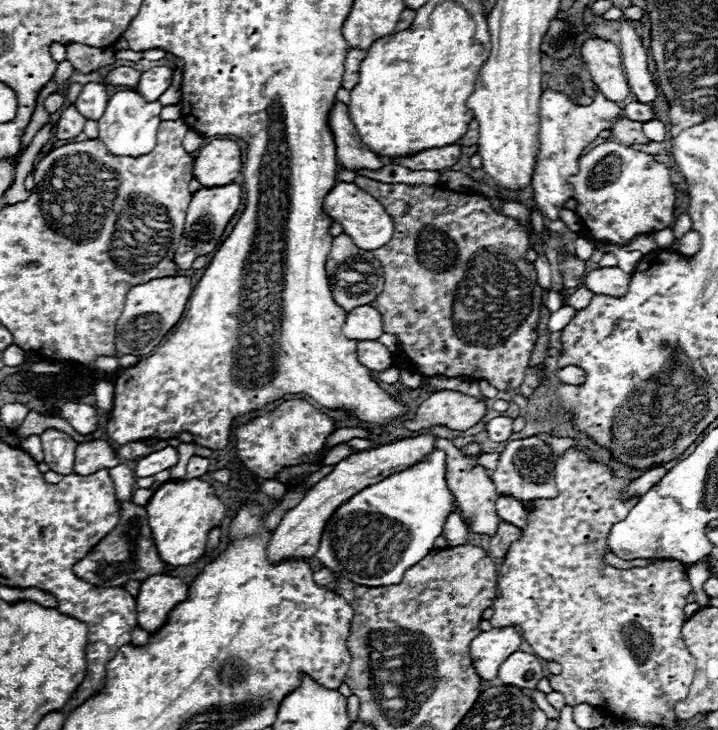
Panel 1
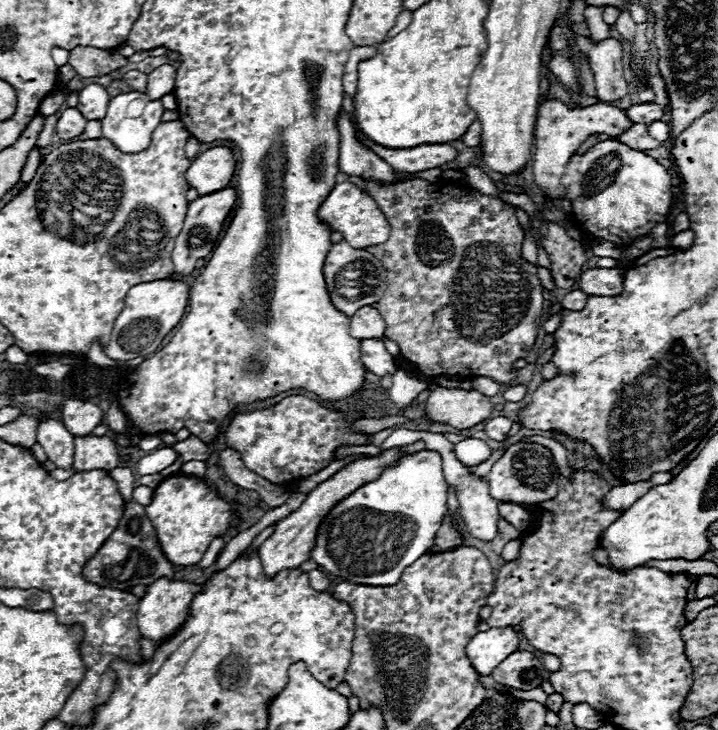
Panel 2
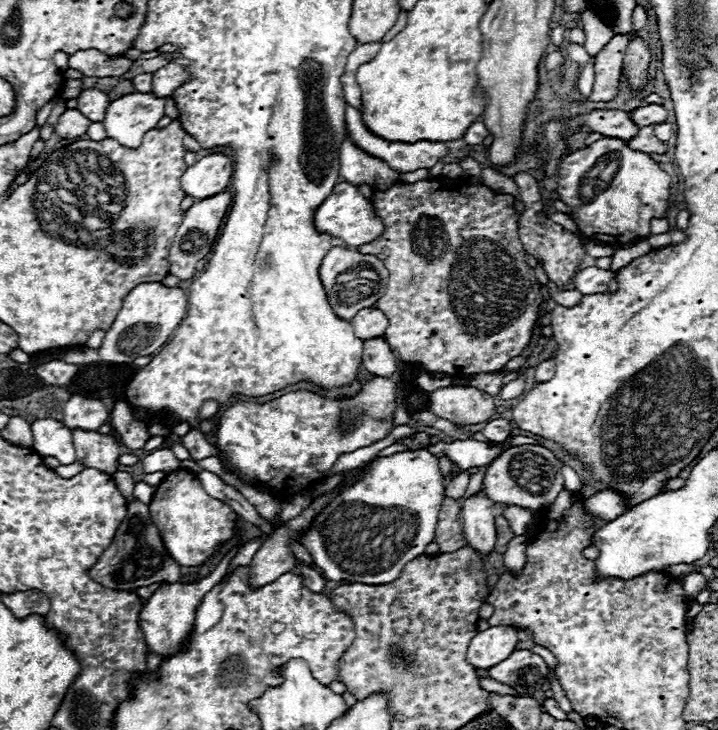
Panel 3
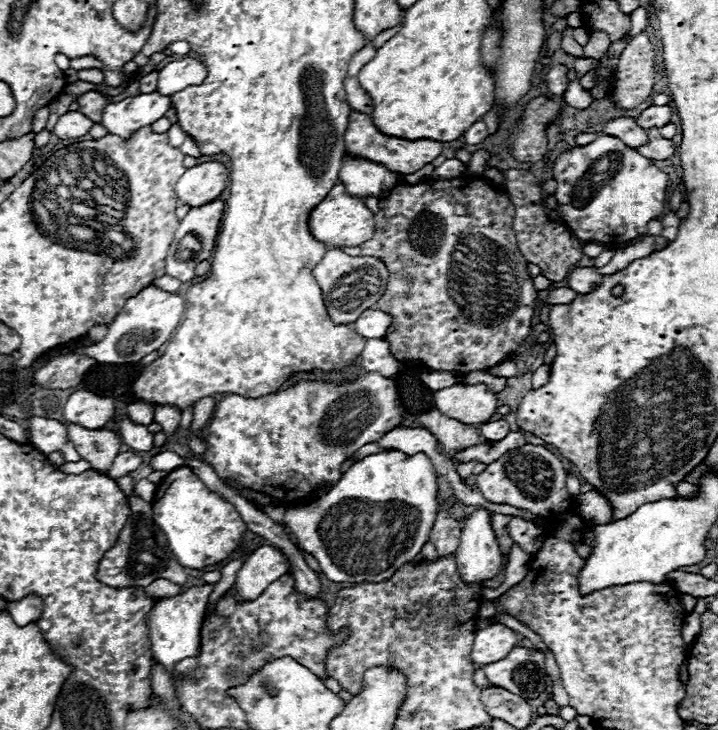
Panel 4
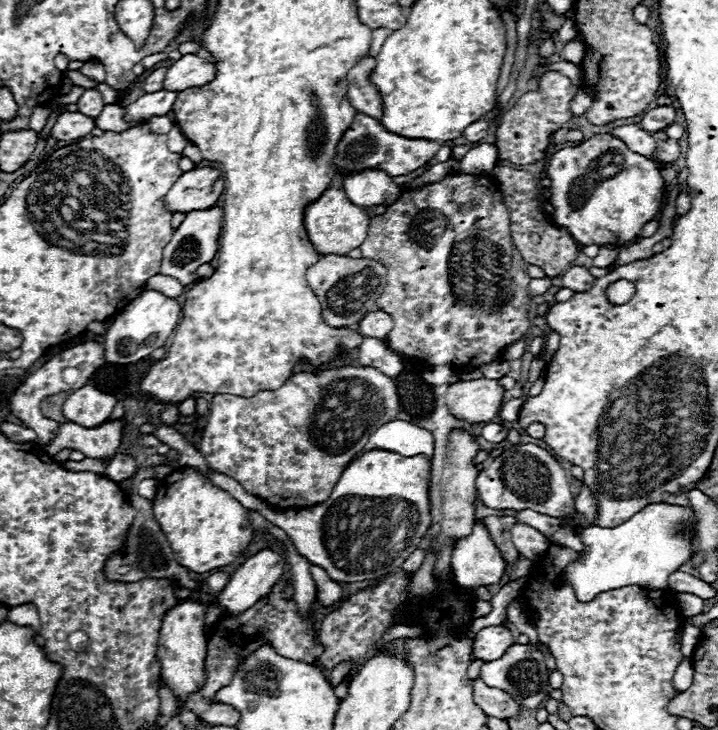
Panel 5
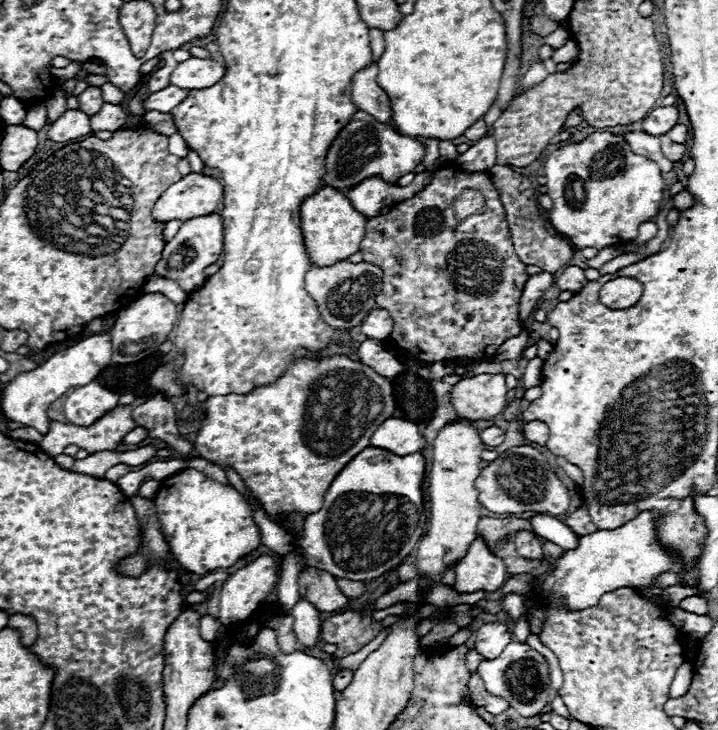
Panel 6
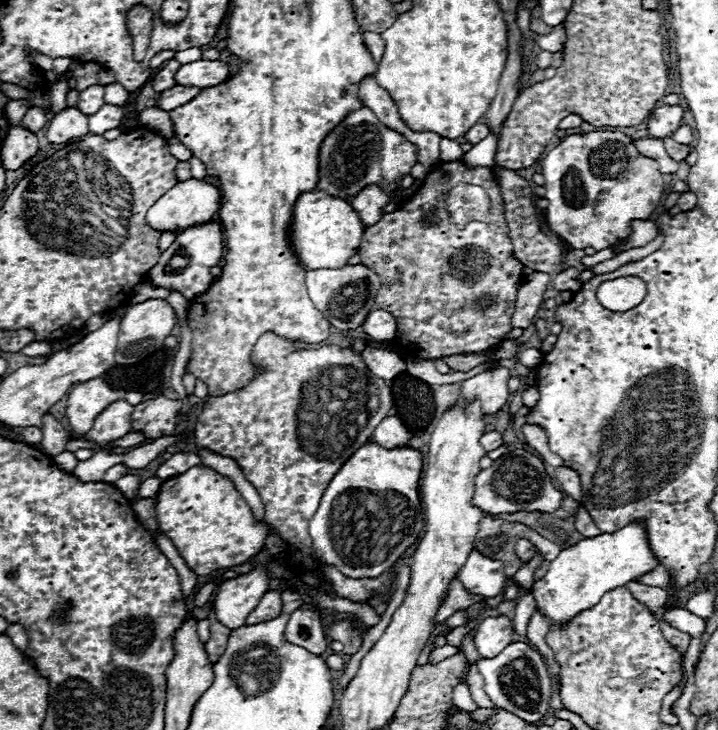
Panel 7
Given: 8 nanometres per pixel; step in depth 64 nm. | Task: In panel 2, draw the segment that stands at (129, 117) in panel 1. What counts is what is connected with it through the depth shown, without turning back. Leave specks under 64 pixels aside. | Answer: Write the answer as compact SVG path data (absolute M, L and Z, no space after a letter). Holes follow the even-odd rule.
M126 92L118 94L116 98L110 100L106 116L100 120L102 122L102 136L108 138L118 150L126 154L134 154L140 150L146 150L150 144L150 136L156 130L156 126L162 122L164 106L162 100L150 100L148 94L142 92Z

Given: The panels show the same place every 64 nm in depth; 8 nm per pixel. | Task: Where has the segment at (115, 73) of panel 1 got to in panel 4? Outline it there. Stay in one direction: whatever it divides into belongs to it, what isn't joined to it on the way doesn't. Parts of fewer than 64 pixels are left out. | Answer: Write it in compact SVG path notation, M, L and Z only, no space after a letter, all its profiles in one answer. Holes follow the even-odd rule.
M154 70L154 72L146 74L146 76L142 76L138 82L140 82L140 92L156 92L156 88L158 88L158 72Z

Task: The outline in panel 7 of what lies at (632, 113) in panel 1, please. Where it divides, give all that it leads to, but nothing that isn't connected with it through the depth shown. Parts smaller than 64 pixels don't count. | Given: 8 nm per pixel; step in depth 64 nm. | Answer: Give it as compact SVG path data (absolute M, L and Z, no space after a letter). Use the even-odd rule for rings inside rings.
M658 106L652 110L650 118L648 118L648 132L652 138L664 138L664 136L672 136L672 132L676 132L676 128L682 126L682 116L684 116L684 108L680 106Z

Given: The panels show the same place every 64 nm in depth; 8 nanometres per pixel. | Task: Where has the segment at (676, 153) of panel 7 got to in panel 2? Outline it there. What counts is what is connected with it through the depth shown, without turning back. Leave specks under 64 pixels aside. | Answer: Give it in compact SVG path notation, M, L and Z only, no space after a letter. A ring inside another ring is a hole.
M632 124L632 128L630 128L628 132L624 132L624 134L620 134L618 140L620 140L622 144L628 144L630 148L640 150L640 152L644 152L644 150L654 150L654 148L660 148L660 146L662 146L662 142L658 142L658 140L654 140L654 138L650 136L646 124Z

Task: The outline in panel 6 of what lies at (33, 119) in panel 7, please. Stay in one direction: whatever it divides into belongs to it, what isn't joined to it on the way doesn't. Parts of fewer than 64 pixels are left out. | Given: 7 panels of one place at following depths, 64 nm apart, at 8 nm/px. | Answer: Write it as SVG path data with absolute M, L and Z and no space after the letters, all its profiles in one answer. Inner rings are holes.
M28 110L22 124L24 124L26 128L36 130L36 132L42 130L44 124L46 124L46 110Z

